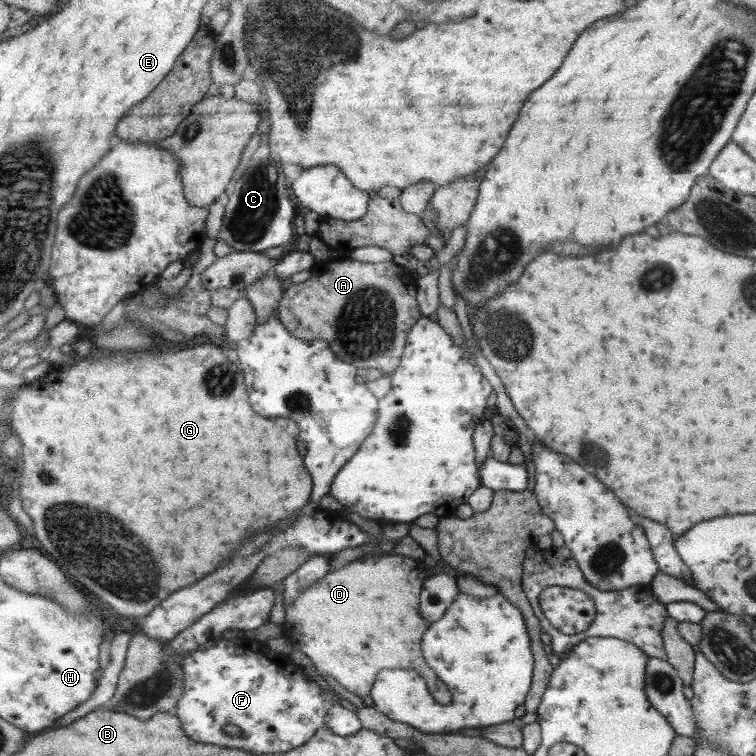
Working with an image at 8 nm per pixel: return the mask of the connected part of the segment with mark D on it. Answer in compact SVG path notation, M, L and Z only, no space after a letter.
M385 548L383 556L356 559L350 563L332 570L314 585L305 588L292 604L285 606L285 624L283 636L286 636L292 646L306 654L321 674L329 674L336 678L346 690L358 695L364 700L369 694L379 670L417 670L418 674L426 676L426 686L432 698L440 704L451 703L451 692L435 672L426 664L420 652L420 640L429 627L419 613L422 585L428 574L418 560L401 554L390 555Z

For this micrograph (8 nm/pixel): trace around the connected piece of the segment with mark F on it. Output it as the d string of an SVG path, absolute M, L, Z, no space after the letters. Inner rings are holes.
M247 635L241 639L222 638L208 650L182 658L183 693L174 714L194 742L240 748L254 754L276 754L302 746L323 726L341 737L352 736L361 729L357 713L332 702L332 693L323 691L314 680L308 682L302 670L286 660L286 655L280 656L254 640ZM226 722L236 724L244 732L246 742L226 742L228 736L222 734Z

